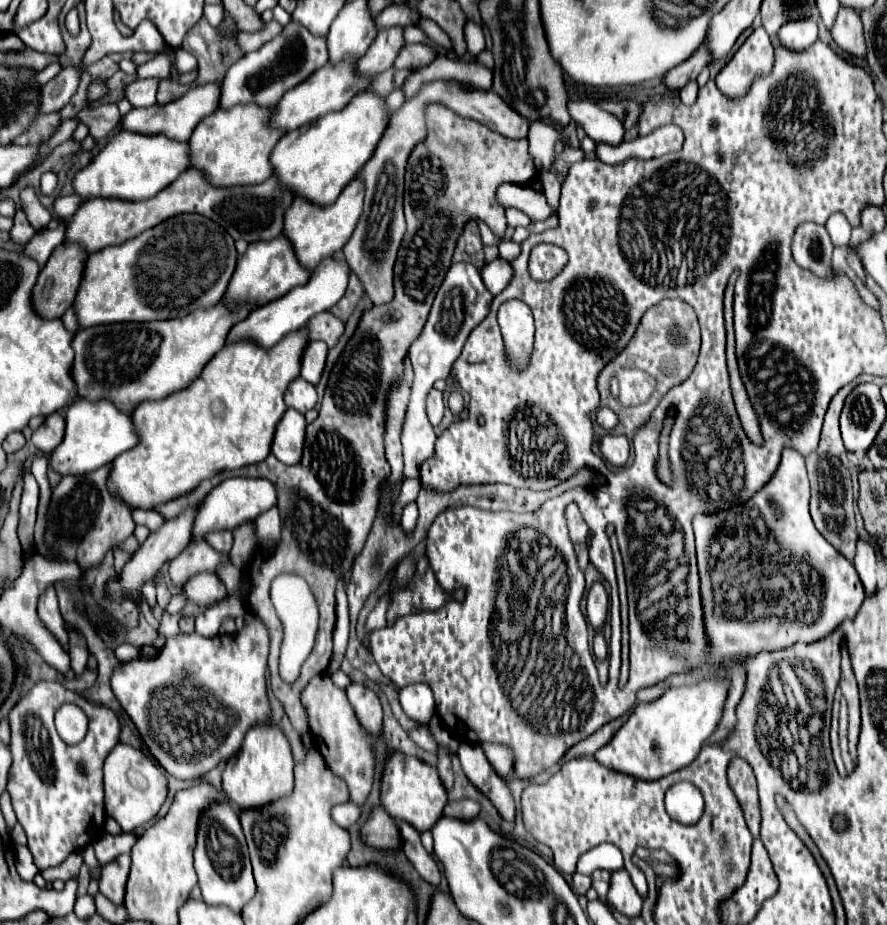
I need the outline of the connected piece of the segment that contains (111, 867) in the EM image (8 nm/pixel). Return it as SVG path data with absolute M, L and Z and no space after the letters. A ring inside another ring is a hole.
M118 856L110 864L102 866L102 876L100 876L100 892L114 904L124 902L124 890L126 890L126 880L130 872L130 856Z

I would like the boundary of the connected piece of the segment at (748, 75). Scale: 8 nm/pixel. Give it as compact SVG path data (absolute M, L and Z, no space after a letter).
M760 26L748 36L748 40L740 46L732 60L722 68L715 83L728 98L742 98L748 94L752 82L758 76L766 76L772 72L772 66L774 44L768 32Z

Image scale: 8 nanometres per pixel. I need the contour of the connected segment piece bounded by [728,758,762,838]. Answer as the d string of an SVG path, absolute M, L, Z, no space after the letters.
M732 758L728 766L728 782L744 810L744 818L746 818L746 824L750 826L753 838L760 836L762 818L760 804L758 804L756 776L752 772L752 766L744 758Z

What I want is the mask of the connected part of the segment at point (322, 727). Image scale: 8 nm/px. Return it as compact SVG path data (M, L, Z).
M318 674L312 678L312 684L302 690L302 706L306 708L310 734L314 744L318 746L318 752L324 756L332 774L346 780L350 800L362 806L374 782L374 750L372 740L366 736L366 732L362 732L362 726L358 724L354 710L346 700L346 692L336 688L328 674Z

